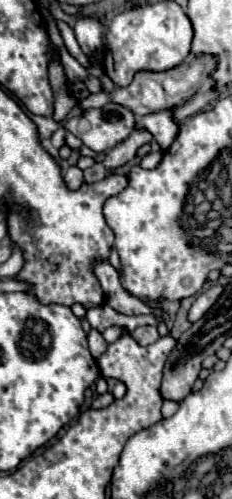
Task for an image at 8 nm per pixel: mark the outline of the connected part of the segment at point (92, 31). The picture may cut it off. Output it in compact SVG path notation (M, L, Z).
M79 19L73 31L75 31L77 43L83 49L83 53L91 53L91 51L103 47L101 39L103 39L105 27L99 19Z

